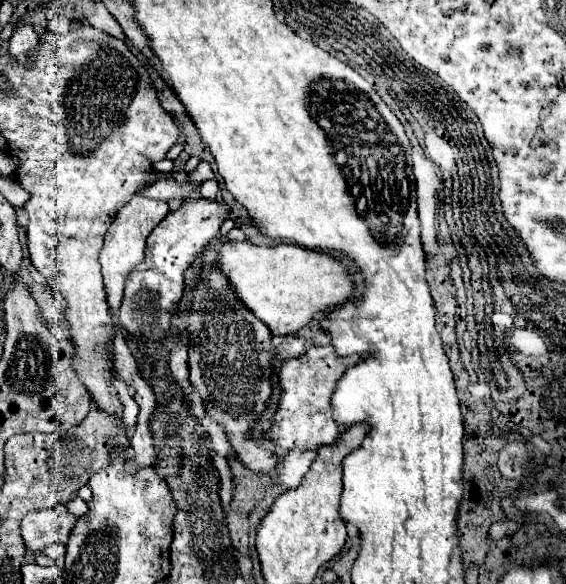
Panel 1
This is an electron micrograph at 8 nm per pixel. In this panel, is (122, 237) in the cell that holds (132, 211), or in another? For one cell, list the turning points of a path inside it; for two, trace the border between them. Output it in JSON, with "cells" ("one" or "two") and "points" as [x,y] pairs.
{"cells":"one","points":[[128,225],[122,234]]}

